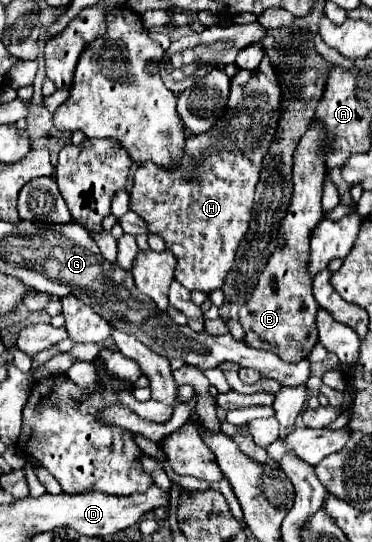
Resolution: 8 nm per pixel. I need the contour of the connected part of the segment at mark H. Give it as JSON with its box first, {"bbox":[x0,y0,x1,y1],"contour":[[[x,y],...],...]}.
{"bbox":[130,57,282,293],"contour":[[[264,57],[262,65],[258,65],[258,69],[254,71],[238,71],[230,87],[232,91],[226,103],[226,113],[216,121],[210,133],[186,139],[180,165],[170,171],[158,169],[158,165],[154,165],[152,161],[138,165],[134,173],[134,187],[130,191],[130,209],[144,219],[148,235],[160,235],[166,247],[174,253],[174,279],[180,281],[188,291],[210,293],[222,287],[228,271],[232,269],[236,249],[248,231],[248,223],[252,217],[252,199],[256,183],[260,179],[262,159],[266,155],[266,149],[270,147],[270,141],[274,141],[278,133],[282,89],[278,85],[278,73],[274,73],[274,65],[270,65],[268,57]]]}

